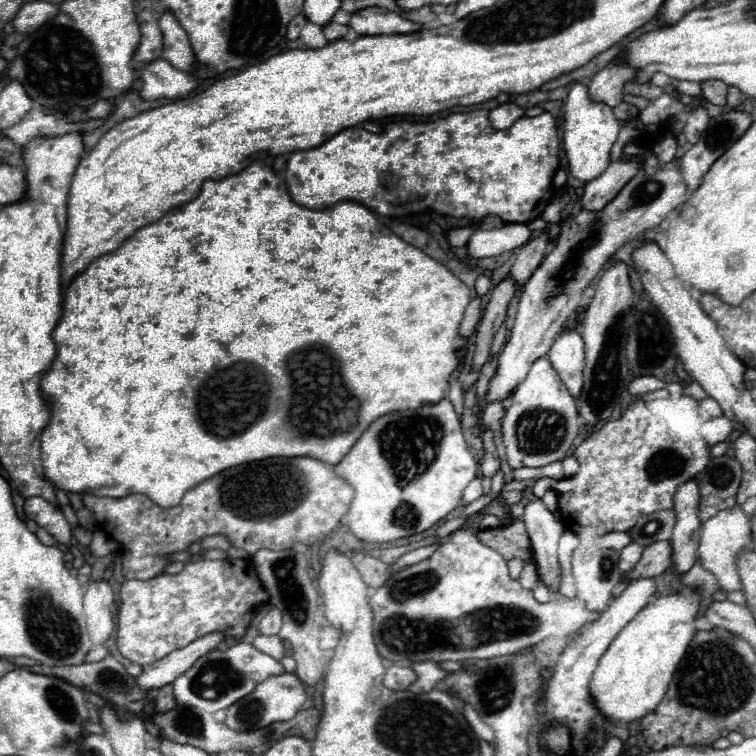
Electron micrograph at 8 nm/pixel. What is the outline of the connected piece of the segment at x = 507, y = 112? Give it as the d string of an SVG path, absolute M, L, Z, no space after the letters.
M502 104L490 112L490 122L496 130L506 130L510 128L518 118L524 116L524 110L516 104Z

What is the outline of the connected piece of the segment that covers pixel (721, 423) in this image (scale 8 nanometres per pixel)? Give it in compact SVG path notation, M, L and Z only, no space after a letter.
M718 416L718 418L712 418L702 424L700 436L706 440L708 446L714 446L718 442L724 442L732 430L734 430L732 420L728 420L726 416Z

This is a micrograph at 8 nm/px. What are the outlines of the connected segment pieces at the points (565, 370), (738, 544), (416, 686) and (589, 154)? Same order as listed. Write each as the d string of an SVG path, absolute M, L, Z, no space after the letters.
M558 336L548 352L548 360L560 374L568 392L578 398L584 384L584 342L582 336Z
M740 506L728 508L728 510L720 510L716 516L712 516L710 520L706 520L700 528L700 546L698 546L698 560L702 562L702 566L706 570L710 570L720 586L726 592L732 590L742 590L742 582L738 576L738 554L752 548L752 530L750 530L750 516L746 516L742 512Z
M418 662L418 664L412 664L412 668L418 674L418 680L412 684L412 692L416 694L430 692L436 686L436 682L440 682L448 674L436 662Z
M576 82L570 88L570 94L564 102L564 136L562 136L566 158L574 178L582 182L594 180L596 176L600 176L600 172L604 172L604 168L610 162L614 162L610 157L610 148L618 138L618 130L620 122L612 114L612 108L608 108L608 104L596 104L594 100L590 100L588 88Z

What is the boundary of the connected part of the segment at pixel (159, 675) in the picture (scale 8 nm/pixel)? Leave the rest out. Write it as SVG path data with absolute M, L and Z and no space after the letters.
M210 632L206 636L200 636L198 640L190 642L188 646L170 652L162 660L150 664L144 668L144 672L136 678L138 686L142 690L162 688L166 684L172 684L180 674L184 674L200 656L214 650L222 640L226 638L224 632Z

